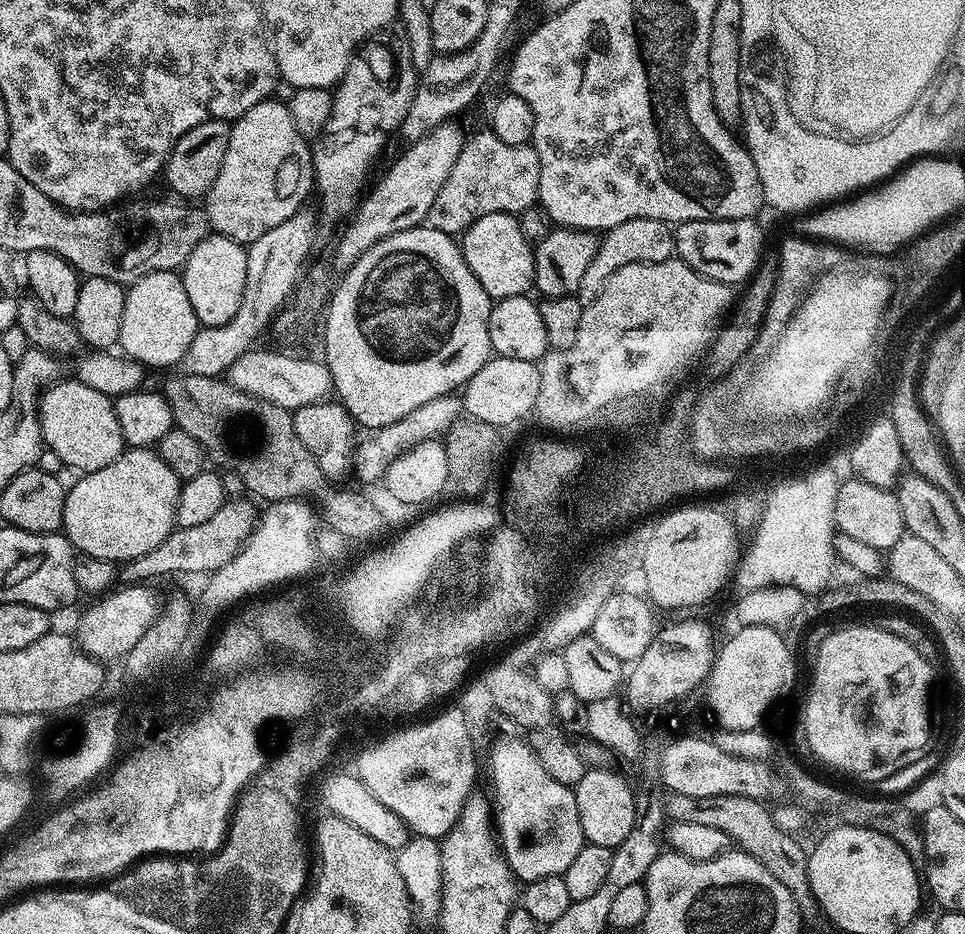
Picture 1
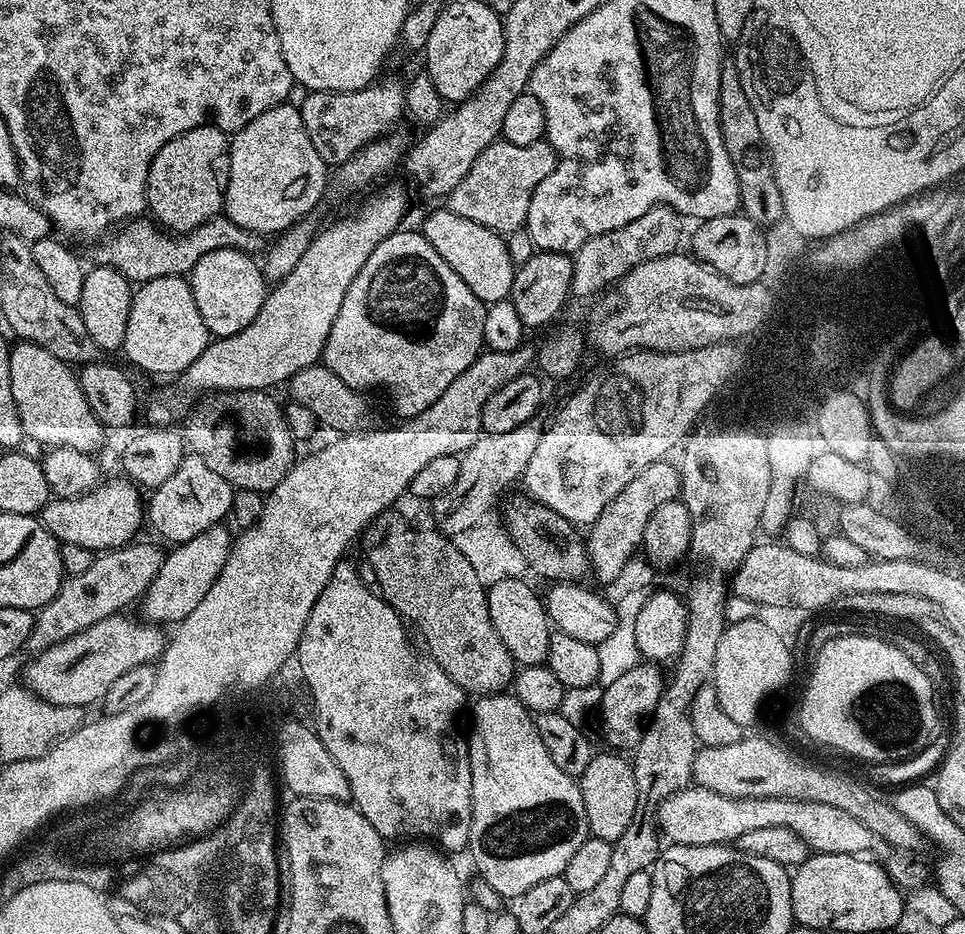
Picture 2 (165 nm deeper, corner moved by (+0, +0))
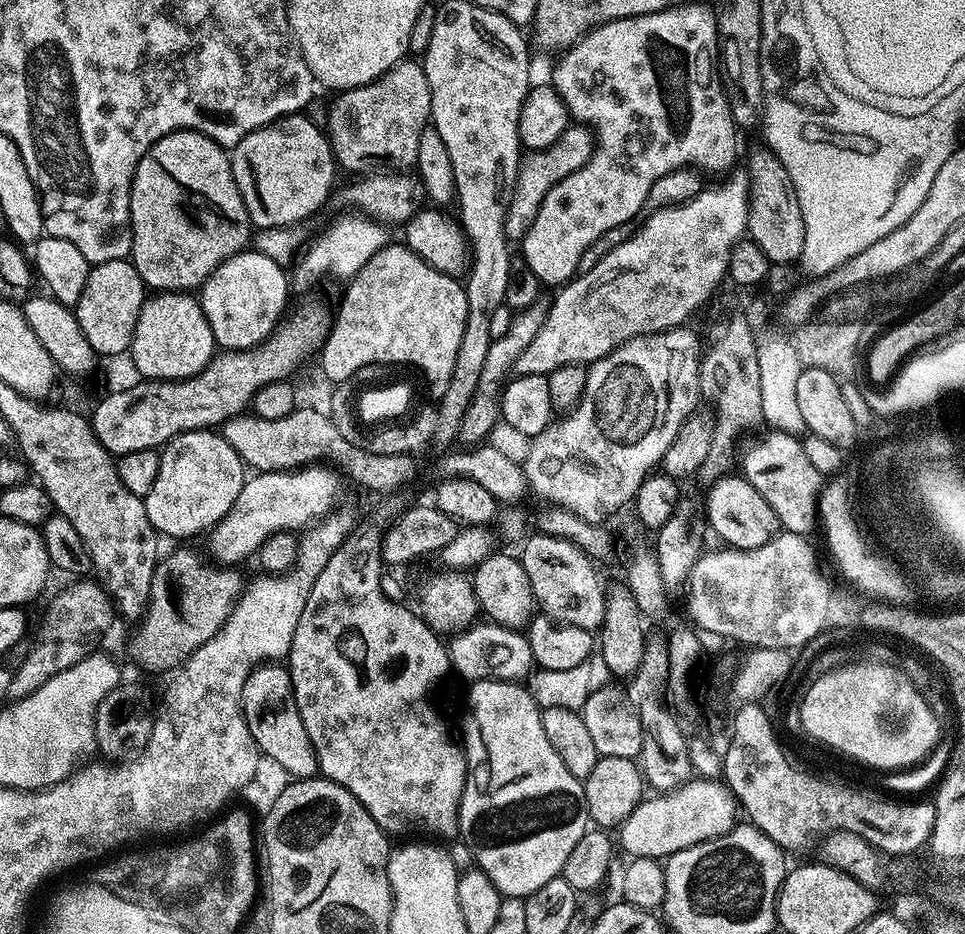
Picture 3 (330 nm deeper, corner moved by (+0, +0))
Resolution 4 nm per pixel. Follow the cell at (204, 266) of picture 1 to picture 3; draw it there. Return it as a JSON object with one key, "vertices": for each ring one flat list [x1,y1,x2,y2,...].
{"vertices":[[245,250,226,258,226,262,207,276,198,289,198,299,221,349,253,348,276,329,289,307,290,276,284,272,287,272,285,265,274,262,274,258,266,258,266,254,255,250]]}

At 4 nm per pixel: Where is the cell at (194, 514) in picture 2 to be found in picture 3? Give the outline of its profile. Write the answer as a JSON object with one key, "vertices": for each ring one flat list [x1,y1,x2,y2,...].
{"vertices":[[199,428,193,432,178,434,160,452,158,478,154,478,154,486,150,486,150,494,146,494,144,504,146,514,161,537,164,536,196,536,207,533,234,506,234,498,238,498,238,490,242,490,246,479,246,465,240,455,226,442,219,431]]}

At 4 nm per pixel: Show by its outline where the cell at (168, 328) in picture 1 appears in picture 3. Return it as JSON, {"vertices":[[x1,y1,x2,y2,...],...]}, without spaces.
{"vertices":[[161,292,149,295,138,314,138,322,134,326,134,338,130,349,134,362,137,363,141,377,150,380,185,380,197,376,212,361,218,345,210,326,206,322,204,312,200,309,200,301,188,292]]}

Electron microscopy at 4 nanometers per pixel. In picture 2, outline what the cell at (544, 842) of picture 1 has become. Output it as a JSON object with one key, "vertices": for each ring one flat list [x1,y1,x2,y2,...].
{"vertices":[[515,694,481,696,475,703,477,704,472,708,472,733,469,731,466,736,470,758,470,778,472,779,472,817,470,818,467,851,472,852,472,860,476,863,475,871,479,876,484,878,502,897,515,898,521,896,526,890,530,890,530,886,536,885,537,882,563,874,566,870,566,862,570,862,578,846,582,846,582,842,586,842,590,835,586,822,586,806,582,806,579,783,573,777,562,774,562,770,558,770,557,764,550,759,546,746,542,746,542,738,538,738,533,713,524,707,523,702]]}

